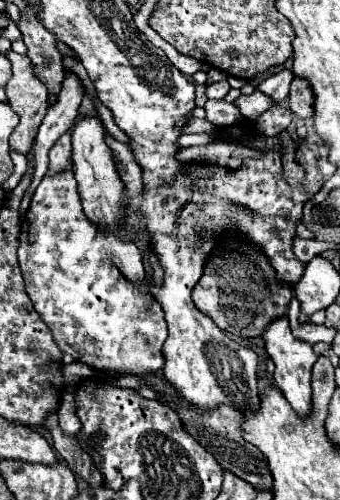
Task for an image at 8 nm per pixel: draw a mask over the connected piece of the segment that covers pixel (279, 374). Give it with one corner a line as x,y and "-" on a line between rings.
277,319
275,323
271,323
271,327
267,327
267,331
263,333
265,339
265,351
269,353
269,357
275,361
275,387
283,393
283,397
289,401
289,405
293,407
293,411
299,417
307,417
311,415
311,403
313,403
313,389
311,389
311,367
317,359
317,355
313,353
313,347
305,341
299,341
293,337
291,327
289,327
289,319

